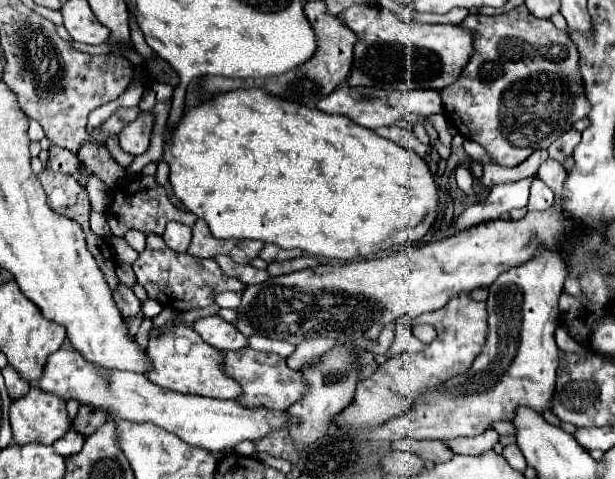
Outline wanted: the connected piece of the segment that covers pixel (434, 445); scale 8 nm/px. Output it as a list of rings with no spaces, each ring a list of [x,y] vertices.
[[[397,440],[391,442],[393,450],[407,450],[417,454],[419,458],[423,458],[425,462],[447,462],[449,456],[453,456],[453,452],[441,442],[441,440]]]

